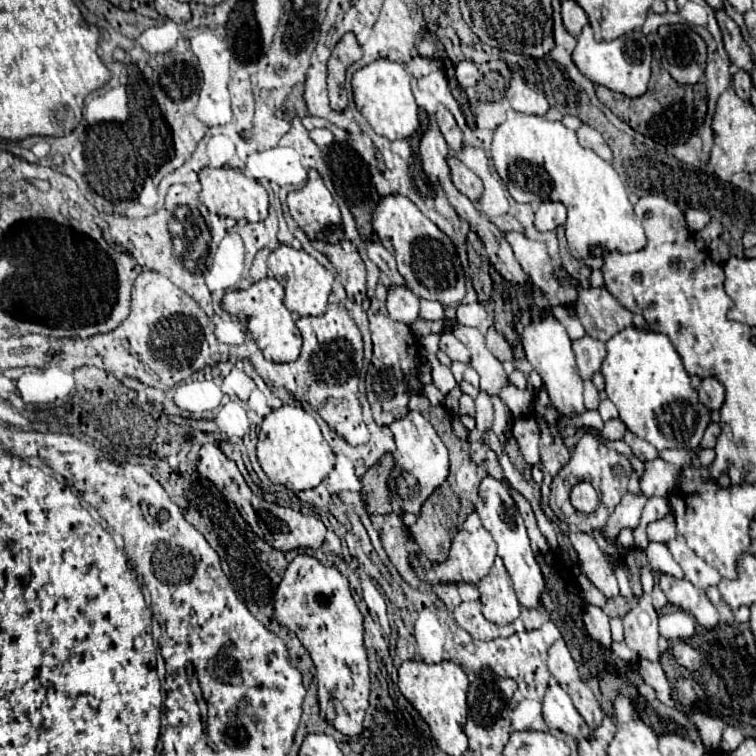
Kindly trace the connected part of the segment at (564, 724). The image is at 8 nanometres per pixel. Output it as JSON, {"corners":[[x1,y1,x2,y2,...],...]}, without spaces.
{"corners":[[553,680,543,698,543,718,549,728,557,728,567,736,585,740,591,736,589,726,583,716,575,710,569,694]]}

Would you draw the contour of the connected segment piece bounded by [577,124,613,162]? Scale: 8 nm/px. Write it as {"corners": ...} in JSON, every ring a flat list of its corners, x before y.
{"corners":[[583,124,579,130,577,130,577,136,579,136,579,144,593,150,597,156,601,156,605,162,613,162,613,152,611,148,607,146,605,138,591,126]]}

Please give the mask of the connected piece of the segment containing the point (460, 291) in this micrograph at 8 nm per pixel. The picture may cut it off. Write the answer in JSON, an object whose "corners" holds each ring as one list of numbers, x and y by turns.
{"corners":[[391,194,391,196,381,198,377,208,373,210,373,230,379,236,379,240,395,256,397,270,405,278,405,286,415,296,427,298,427,300,439,300,443,306,449,306,453,302,461,302,461,298,465,296,465,278,463,278,463,270,459,264,459,256,455,252,455,246,449,240,449,236,445,232,441,232,409,198,399,196,399,194]]}

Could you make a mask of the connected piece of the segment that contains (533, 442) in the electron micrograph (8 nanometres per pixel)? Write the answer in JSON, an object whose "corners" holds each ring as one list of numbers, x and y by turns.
{"corners":[[525,416,513,422,513,436,519,444,519,450,529,466,539,464,539,438,541,432,537,428,537,422,533,416]]}

